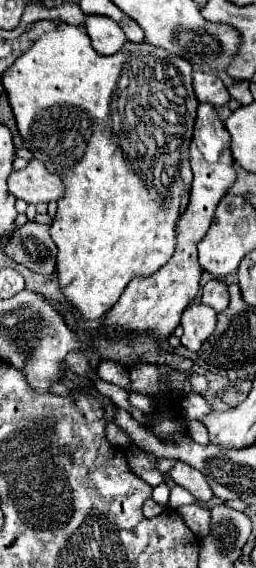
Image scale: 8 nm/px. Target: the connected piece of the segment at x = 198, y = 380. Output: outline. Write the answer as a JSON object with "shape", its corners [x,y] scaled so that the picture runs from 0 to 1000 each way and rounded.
{"shape":[[[750,655],[750,658],[734,658],[734,669],[742,669],[742,680],[750,680],[750,690],[789,694],[789,690],[813,687],[813,669],[805,669],[797,658],[766,658],[766,655]]]}

